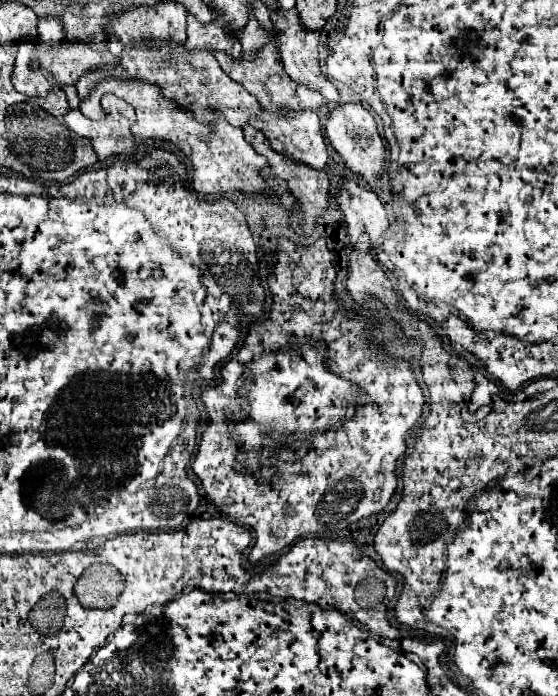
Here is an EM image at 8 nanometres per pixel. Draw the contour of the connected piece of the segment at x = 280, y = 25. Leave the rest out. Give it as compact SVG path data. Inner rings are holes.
M290 9L286 13L286 17L280 17L280 15L272 15L270 13L270 21L272 25L278 29L278 41L280 41L280 53L282 53L282 63L284 63L284 69L288 71L288 77L292 81L296 81L298 85L306 85L308 89L314 89L318 93L322 93L326 97L326 101L338 105L340 103L340 93L338 89L322 75L320 71L320 63L318 63L318 39L320 39L320 33L318 31L304 31L298 23L298 15L296 15L296 9Z

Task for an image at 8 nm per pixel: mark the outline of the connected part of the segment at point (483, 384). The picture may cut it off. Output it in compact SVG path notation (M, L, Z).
M480 367L474 369L474 383L476 383L476 387L474 387L474 391L472 391L470 405L468 405L468 409L470 409L472 413L474 413L476 409L480 409L482 405L492 405L490 395L498 391L496 383L494 383L492 379L488 379L486 371L480 369Z

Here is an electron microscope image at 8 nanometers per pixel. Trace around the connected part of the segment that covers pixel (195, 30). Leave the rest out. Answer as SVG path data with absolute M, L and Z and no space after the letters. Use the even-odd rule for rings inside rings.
M188 15L188 39L184 47L186 51L210 51L210 53L220 51L230 55L232 59L238 59L242 55L240 43L236 43L236 39L228 39L220 23L212 23L212 27L204 27L202 23L196 23L192 15Z

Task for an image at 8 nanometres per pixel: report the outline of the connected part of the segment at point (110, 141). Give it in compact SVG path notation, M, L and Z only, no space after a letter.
M112 95L102 97L102 107L106 109L106 117L100 121L86 119L80 109L72 109L66 113L64 123L78 133L80 137L90 139L100 161L108 163L114 157L136 157L136 143L132 139L132 121L118 113L116 103L112 103Z

